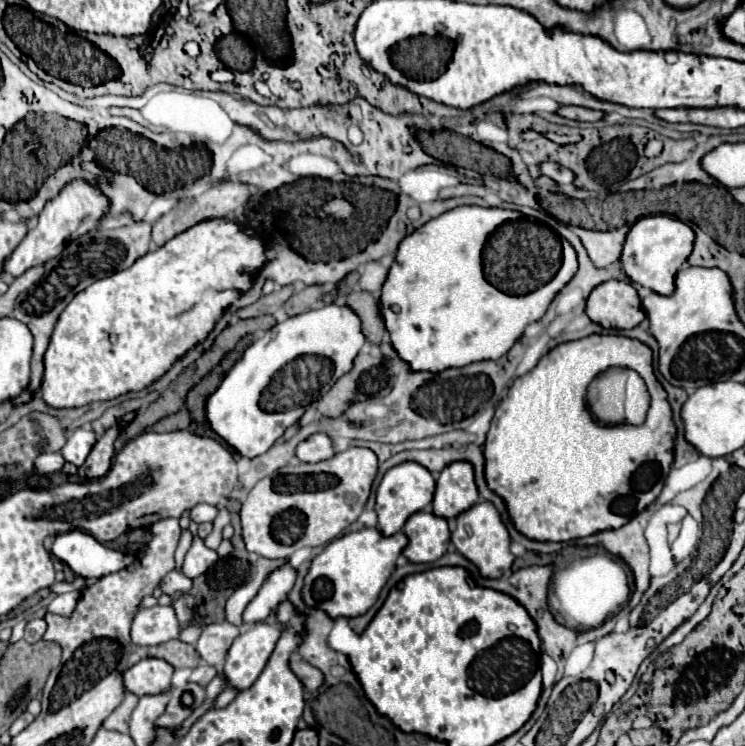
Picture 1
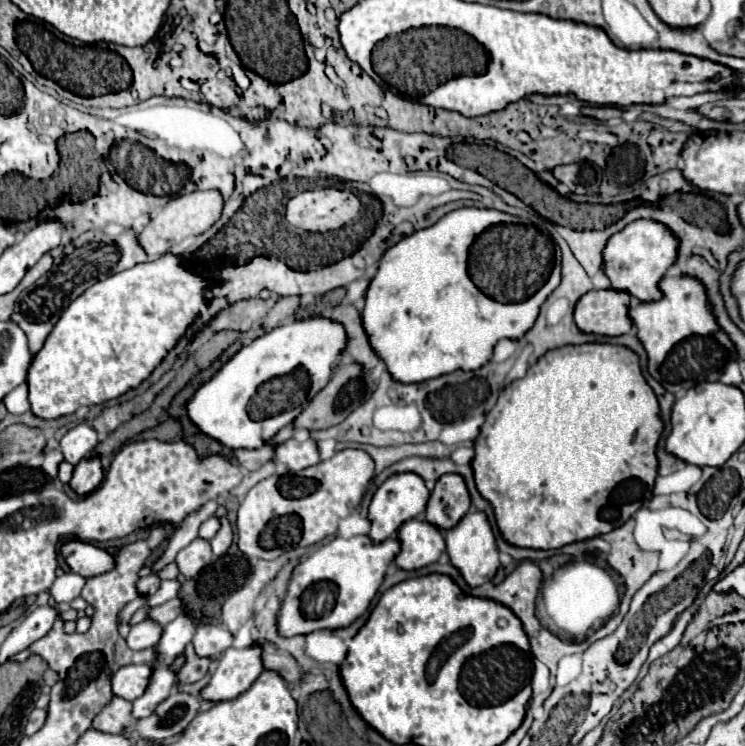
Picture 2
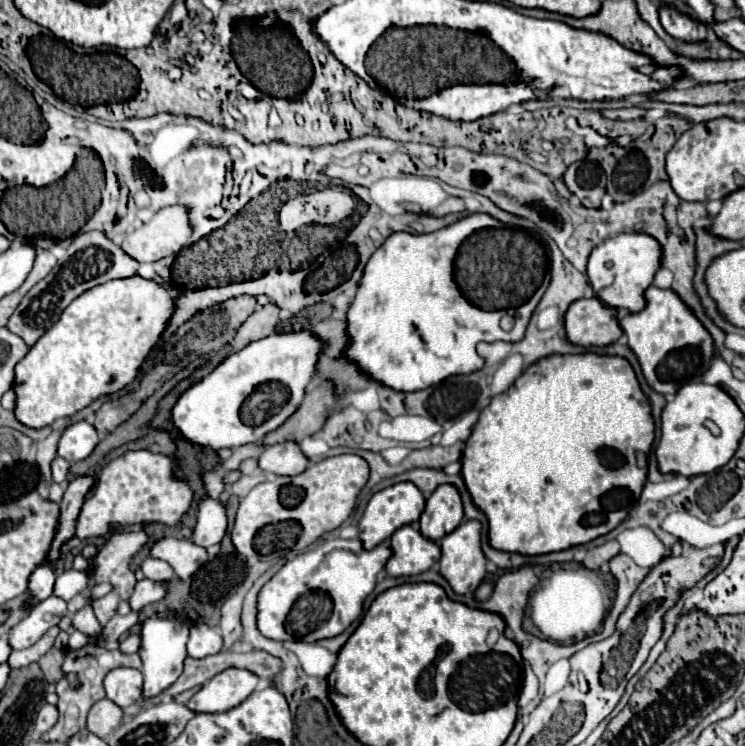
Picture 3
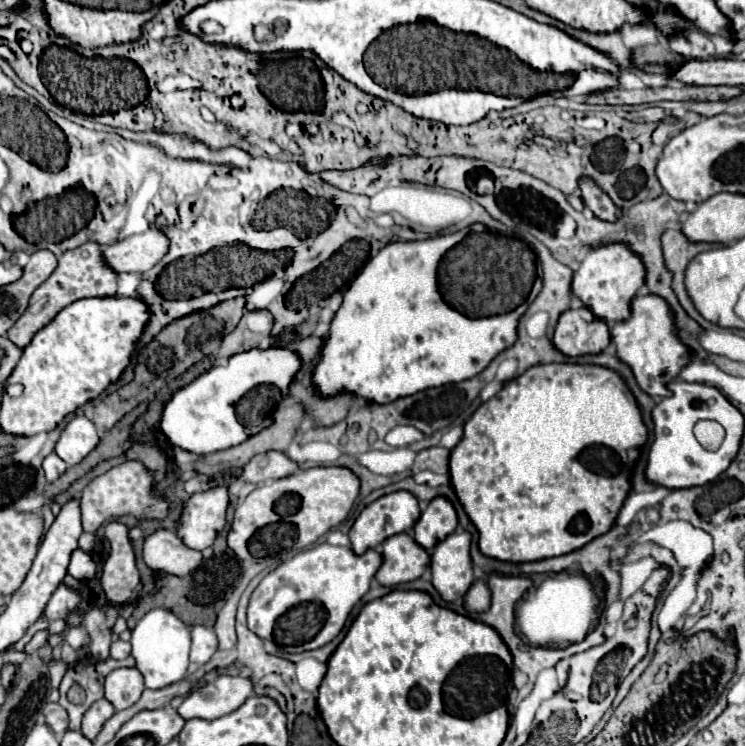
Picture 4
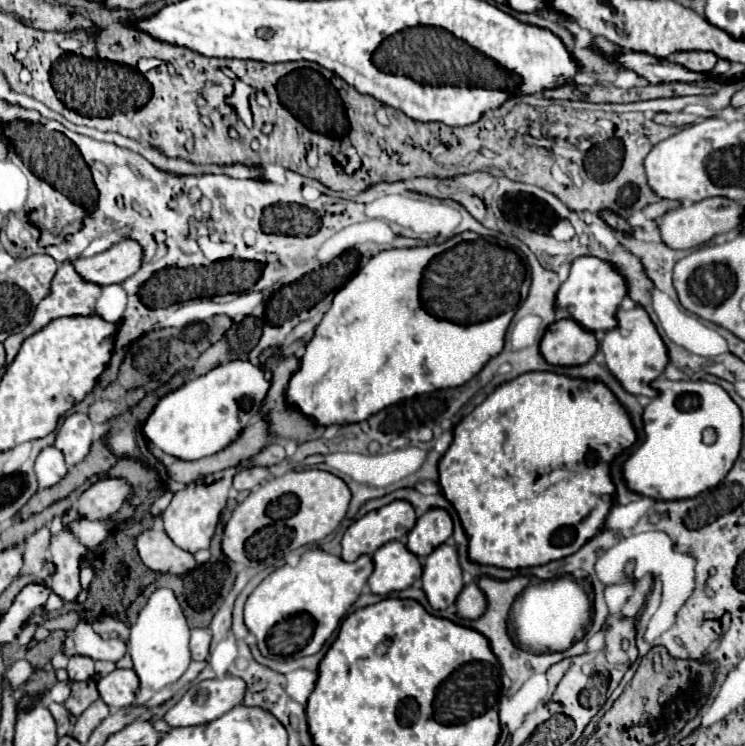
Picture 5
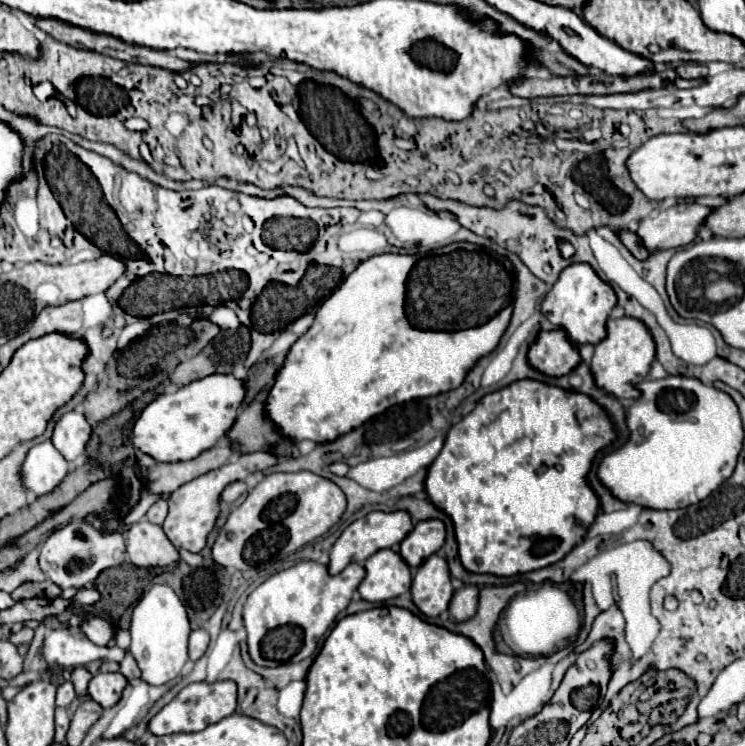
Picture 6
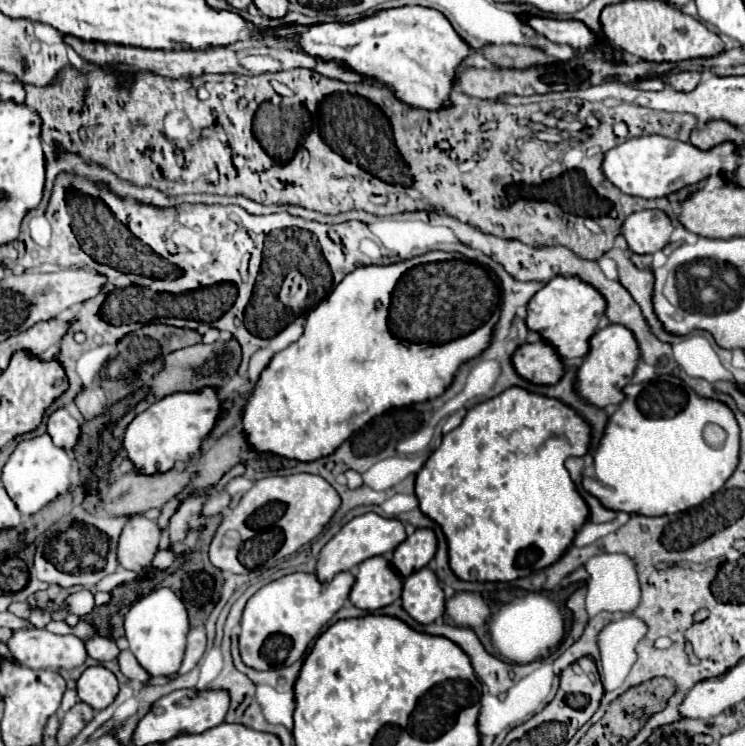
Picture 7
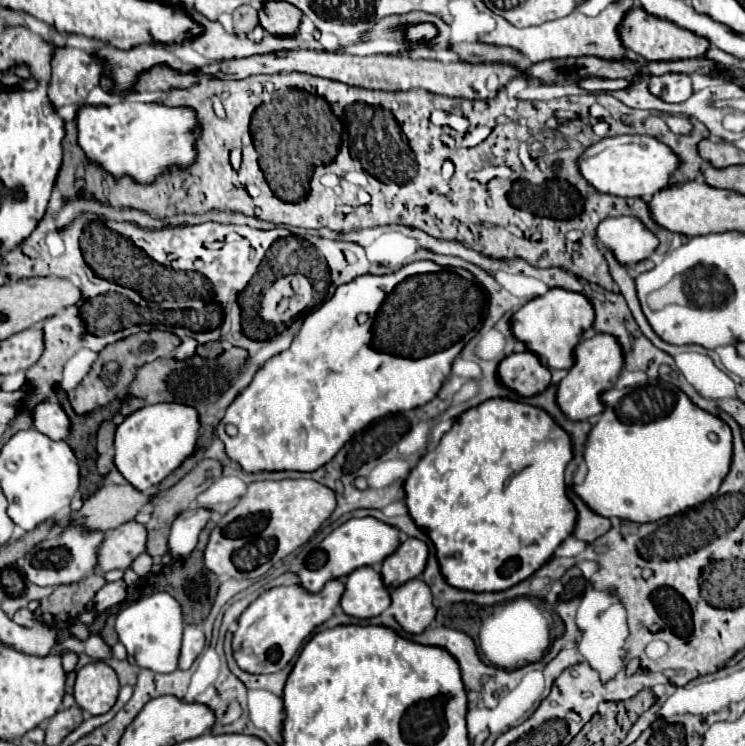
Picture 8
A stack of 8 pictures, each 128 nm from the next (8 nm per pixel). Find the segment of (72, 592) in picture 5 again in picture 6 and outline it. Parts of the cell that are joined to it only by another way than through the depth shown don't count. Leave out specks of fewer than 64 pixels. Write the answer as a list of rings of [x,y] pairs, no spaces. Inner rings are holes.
[[[74,520],[54,530],[40,548],[40,568],[60,588],[80,588],[96,580],[96,576],[110,566],[120,566],[126,560],[126,544],[120,532],[102,534],[84,520]]]

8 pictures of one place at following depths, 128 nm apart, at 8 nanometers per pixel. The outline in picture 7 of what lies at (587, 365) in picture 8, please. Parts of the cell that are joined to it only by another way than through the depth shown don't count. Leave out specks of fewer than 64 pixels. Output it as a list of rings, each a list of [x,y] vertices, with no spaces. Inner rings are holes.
[[[610,324],[592,336],[590,352],[584,358],[584,364],[578,368],[576,390],[586,402],[598,408],[620,404],[624,400],[622,388],[630,384],[638,362],[640,362],[640,348],[634,332],[622,324]]]

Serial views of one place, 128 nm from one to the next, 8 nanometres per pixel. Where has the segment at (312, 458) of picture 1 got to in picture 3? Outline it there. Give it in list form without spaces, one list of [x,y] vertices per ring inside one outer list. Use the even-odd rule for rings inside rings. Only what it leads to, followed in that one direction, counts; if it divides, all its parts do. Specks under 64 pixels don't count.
[[[282,442],[268,446],[266,452],[258,458],[258,464],[266,472],[296,476],[308,468],[310,460],[304,456],[304,452],[296,442]]]

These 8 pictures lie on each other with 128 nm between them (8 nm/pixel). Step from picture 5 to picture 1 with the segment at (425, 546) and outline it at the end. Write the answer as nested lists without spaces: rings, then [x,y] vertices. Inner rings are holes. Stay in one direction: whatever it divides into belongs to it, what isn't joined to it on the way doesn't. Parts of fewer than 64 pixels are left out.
[[[452,462],[442,470],[436,482],[434,514],[454,518],[478,502],[478,488],[474,482],[474,468],[470,462]]]

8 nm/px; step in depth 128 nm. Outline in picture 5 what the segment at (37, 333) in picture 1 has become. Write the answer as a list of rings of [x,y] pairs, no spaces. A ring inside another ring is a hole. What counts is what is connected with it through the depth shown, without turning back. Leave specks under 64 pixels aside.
[[[72,260],[62,262],[60,268],[58,268],[58,272],[56,272],[54,278],[52,278],[50,294],[36,306],[34,316],[32,316],[32,320],[28,322],[28,326],[26,326],[22,332],[12,334],[12,336],[8,336],[8,338],[4,340],[4,346],[6,346],[6,364],[10,364],[10,362],[14,360],[14,356],[16,356],[18,350],[20,350],[20,344],[22,344],[28,336],[32,336],[34,332],[42,330],[42,328],[44,328],[48,322],[52,322],[54,318],[60,318],[60,316],[76,316],[76,314],[82,314],[82,316],[92,314],[94,308],[96,308],[96,302],[98,302],[100,294],[102,294],[102,286],[84,280],[84,278],[76,272]]]

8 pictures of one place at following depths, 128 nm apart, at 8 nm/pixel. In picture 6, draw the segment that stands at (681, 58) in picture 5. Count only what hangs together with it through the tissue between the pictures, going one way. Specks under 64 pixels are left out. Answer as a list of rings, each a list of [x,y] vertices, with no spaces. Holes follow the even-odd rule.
[[[680,62],[676,66],[676,74],[680,78],[704,78],[708,74],[706,64],[692,64],[692,62]]]

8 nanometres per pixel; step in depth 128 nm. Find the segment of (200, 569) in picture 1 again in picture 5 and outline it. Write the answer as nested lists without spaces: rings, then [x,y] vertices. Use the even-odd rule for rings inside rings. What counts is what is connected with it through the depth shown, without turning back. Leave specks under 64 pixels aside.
[[[152,528],[142,532],[136,538],[136,548],[142,562],[154,570],[164,574],[186,574],[196,566],[194,556],[182,548],[178,548],[164,530]]]

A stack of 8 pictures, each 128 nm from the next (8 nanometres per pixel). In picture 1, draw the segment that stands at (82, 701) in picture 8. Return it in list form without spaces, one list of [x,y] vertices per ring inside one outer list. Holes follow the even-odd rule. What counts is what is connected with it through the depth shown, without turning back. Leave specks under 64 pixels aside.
[[[144,658],[124,672],[124,684],[136,696],[170,692],[174,666],[160,658]]]

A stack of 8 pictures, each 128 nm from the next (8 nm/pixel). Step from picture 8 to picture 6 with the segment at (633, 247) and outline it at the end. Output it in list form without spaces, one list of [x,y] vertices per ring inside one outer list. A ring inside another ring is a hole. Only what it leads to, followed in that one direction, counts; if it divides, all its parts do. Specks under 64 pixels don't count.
[[[680,202],[672,208],[660,210],[656,218],[642,220],[636,234],[644,240],[644,246],[648,250],[688,246],[690,242],[694,242],[694,238],[698,236],[698,228],[712,212],[714,208],[710,206]]]

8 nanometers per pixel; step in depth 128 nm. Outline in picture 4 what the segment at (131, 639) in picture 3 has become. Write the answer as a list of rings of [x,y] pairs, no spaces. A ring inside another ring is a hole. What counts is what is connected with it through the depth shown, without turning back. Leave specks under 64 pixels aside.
[[[116,640],[112,642],[112,648],[110,648],[110,656],[116,658],[116,660],[124,660],[126,656],[130,656],[130,642],[124,642],[124,640]]]

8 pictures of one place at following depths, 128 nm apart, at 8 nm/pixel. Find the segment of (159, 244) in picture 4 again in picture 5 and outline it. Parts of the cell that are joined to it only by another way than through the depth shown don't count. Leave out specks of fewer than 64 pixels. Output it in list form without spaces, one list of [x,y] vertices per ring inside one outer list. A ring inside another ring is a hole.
[[[122,240],[102,254],[76,260],[76,270],[80,276],[100,286],[124,282],[128,276],[136,274],[140,266],[142,246],[136,240]]]

